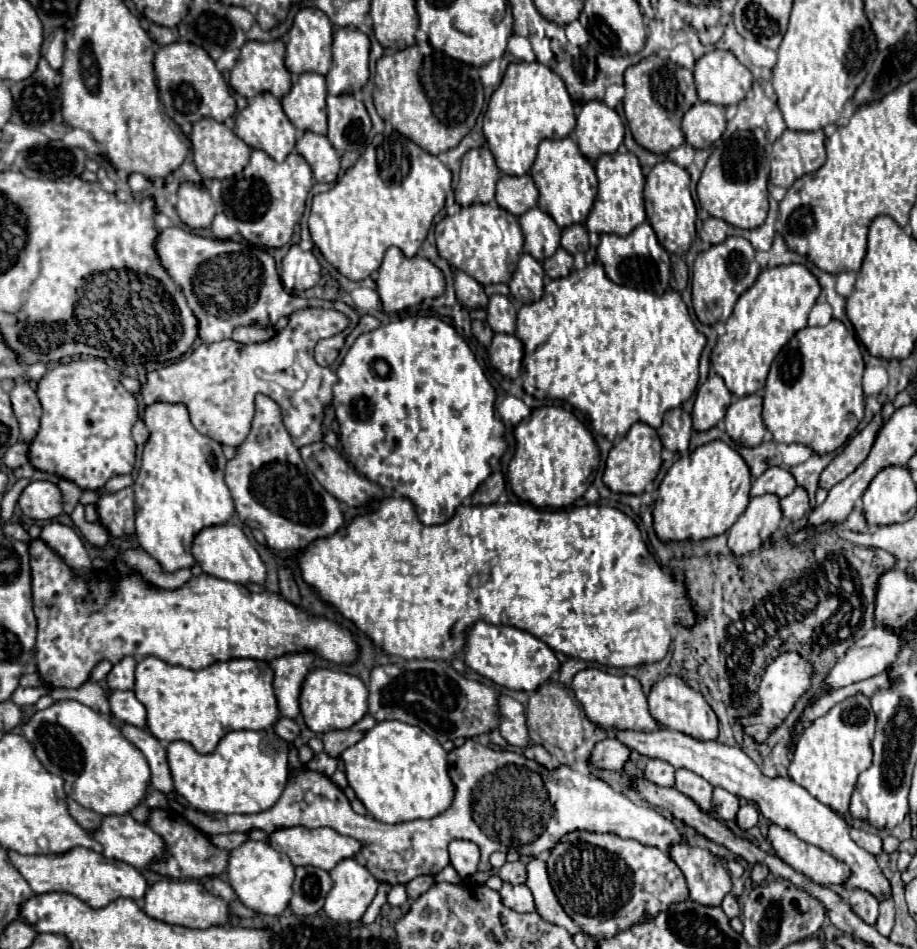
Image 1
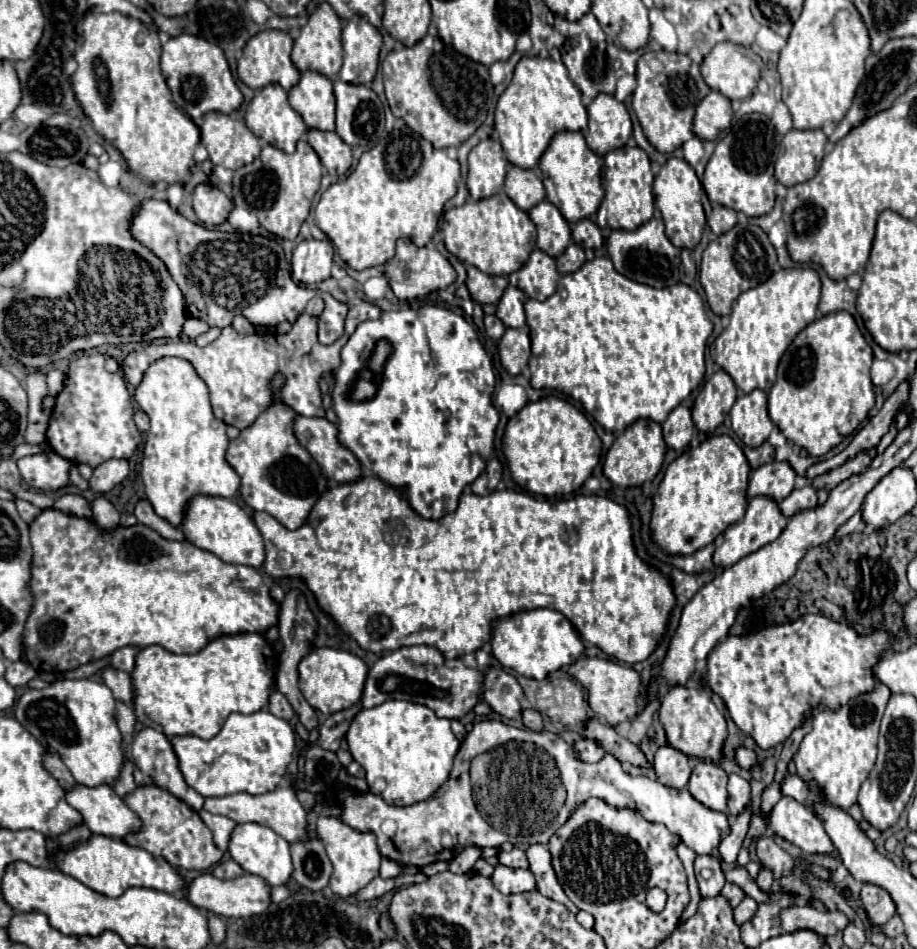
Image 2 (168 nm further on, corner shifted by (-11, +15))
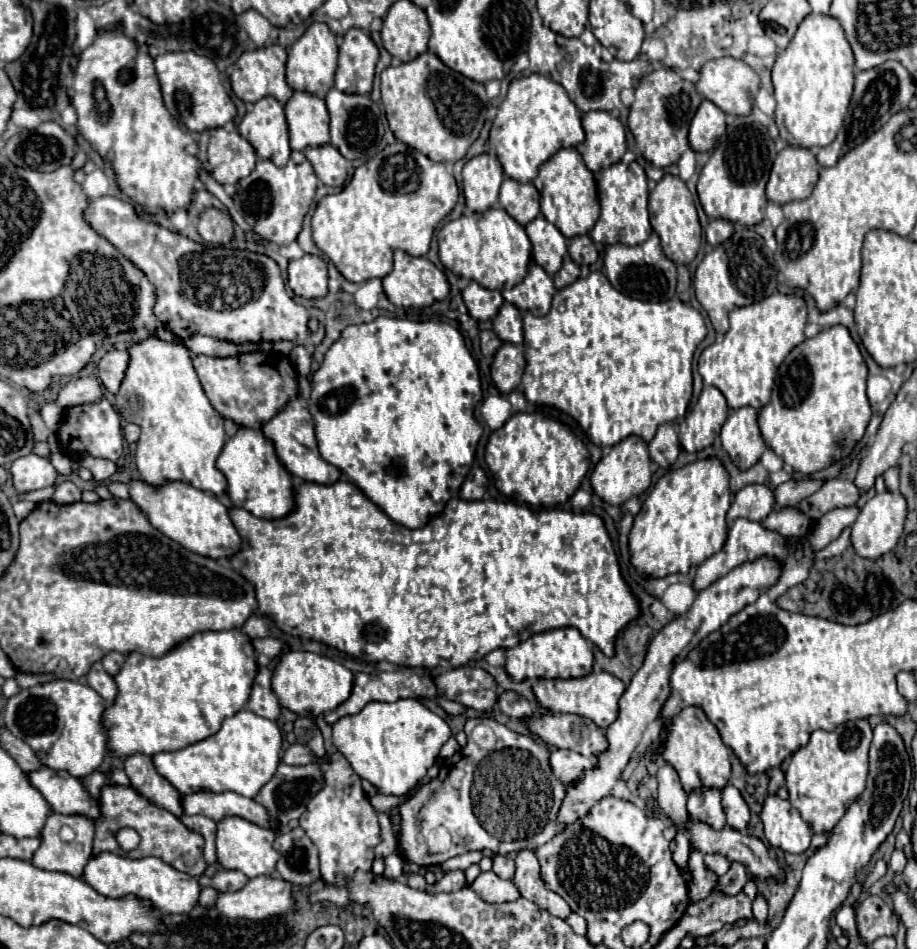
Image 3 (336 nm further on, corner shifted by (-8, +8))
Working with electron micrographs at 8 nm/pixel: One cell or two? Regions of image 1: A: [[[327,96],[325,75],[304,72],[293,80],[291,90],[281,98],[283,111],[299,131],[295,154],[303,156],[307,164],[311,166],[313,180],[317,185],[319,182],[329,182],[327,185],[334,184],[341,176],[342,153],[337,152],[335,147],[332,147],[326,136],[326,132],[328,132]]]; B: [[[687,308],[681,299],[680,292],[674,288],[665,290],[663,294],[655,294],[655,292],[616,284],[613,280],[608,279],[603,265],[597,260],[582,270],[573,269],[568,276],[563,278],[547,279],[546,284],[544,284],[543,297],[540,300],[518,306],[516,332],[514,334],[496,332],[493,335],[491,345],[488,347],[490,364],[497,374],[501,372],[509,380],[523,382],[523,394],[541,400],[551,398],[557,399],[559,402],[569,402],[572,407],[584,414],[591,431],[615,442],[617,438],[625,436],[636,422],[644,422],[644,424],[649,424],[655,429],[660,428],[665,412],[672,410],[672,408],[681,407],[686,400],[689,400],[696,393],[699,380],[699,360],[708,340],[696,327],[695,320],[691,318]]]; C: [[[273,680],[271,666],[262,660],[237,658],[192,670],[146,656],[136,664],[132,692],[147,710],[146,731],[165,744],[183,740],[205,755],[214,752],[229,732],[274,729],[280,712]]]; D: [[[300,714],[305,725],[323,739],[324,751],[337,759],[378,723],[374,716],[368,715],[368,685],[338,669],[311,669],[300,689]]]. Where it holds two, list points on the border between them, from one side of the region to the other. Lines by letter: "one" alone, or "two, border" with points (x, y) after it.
A: two, border (299, 132), (301, 130), (310, 130), (325, 135)
B: two, border (514, 332), (523, 346), (519, 380)
C: one
D: two, border (367, 715), (346, 728), (331, 729), (321, 736)

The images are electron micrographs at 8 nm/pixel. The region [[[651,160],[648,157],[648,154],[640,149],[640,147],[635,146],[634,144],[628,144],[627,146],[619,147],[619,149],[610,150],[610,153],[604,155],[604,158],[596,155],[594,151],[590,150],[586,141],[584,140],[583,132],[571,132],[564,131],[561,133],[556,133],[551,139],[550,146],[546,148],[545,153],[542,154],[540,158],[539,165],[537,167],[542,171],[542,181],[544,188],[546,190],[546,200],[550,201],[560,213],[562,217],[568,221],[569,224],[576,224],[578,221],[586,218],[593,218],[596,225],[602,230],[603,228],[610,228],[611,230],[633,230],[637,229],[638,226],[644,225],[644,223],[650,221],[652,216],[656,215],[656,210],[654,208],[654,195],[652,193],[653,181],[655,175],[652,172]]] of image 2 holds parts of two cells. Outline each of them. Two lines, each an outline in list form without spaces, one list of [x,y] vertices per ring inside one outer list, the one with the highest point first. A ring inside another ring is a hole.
[[[583,132],[556,133],[550,146],[540,158],[537,167],[542,171],[546,200],[550,201],[569,224],[586,218],[595,218],[605,195],[603,189],[603,158],[590,150]]]
[[[634,144],[619,147],[619,149],[610,150],[610,153],[603,158],[603,189],[605,195],[602,204],[599,205],[595,213],[595,223],[602,230],[610,228],[611,230],[633,230],[638,226],[650,221],[652,216],[656,215],[654,208],[654,195],[652,193],[653,181],[655,175],[652,172],[651,160],[648,154]]]

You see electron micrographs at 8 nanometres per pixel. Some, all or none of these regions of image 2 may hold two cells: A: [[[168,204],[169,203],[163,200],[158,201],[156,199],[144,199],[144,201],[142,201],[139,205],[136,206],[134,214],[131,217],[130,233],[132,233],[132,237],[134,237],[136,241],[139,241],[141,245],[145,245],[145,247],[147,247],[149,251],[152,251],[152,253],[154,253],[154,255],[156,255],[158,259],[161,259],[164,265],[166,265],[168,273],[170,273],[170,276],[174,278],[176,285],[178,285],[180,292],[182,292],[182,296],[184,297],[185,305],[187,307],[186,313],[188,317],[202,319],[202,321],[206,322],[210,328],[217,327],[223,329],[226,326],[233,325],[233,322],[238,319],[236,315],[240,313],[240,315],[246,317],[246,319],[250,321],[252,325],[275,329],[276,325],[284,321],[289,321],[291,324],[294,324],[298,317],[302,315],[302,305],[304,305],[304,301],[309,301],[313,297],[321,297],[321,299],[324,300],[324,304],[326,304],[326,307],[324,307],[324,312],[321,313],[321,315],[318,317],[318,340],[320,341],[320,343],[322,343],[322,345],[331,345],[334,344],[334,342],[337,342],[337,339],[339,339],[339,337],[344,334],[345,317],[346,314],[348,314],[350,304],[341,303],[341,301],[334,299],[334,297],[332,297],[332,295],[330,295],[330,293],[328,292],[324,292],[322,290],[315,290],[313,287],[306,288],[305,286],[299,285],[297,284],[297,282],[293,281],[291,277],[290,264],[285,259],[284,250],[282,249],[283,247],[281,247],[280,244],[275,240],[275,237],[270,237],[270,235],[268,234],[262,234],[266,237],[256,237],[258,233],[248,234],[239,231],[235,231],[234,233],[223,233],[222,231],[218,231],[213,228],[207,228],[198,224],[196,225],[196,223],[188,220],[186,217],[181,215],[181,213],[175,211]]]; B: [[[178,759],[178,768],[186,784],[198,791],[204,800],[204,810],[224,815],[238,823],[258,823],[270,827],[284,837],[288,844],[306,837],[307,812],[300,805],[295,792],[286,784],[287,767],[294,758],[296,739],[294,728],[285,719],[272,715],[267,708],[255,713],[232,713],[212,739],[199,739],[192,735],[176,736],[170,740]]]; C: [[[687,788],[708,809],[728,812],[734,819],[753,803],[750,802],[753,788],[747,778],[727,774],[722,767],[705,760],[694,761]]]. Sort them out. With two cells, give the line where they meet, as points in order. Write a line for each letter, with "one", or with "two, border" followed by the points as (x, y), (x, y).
A: one
B: two, border (284, 782), (272, 791), (257, 795), (238, 791), (205, 798)
C: two, border (729, 774), (726, 784), (728, 795), (726, 802), (727, 811)

